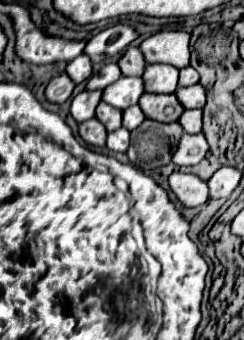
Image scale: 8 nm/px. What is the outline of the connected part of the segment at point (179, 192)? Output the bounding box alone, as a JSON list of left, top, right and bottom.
[168,172,208,208]

